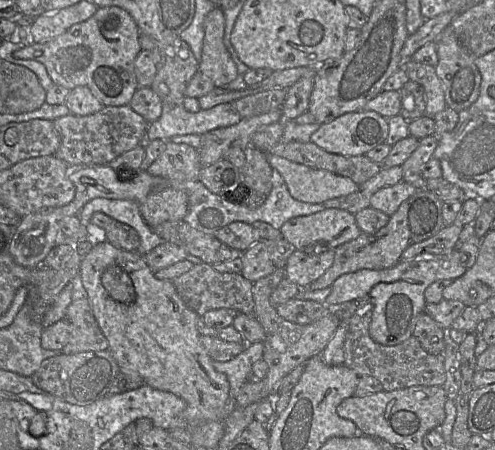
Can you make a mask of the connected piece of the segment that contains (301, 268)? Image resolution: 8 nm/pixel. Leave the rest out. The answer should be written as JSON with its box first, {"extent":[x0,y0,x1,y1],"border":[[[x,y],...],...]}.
{"extent":[285,250,334,288],"border":[[[299,250],[289,257],[285,267],[285,278],[301,288],[307,288],[331,267],[334,251],[308,254]]]}

